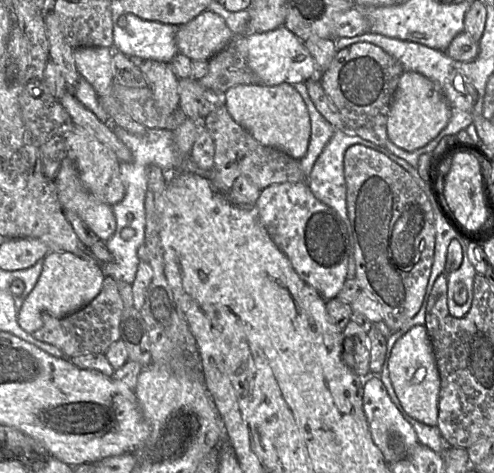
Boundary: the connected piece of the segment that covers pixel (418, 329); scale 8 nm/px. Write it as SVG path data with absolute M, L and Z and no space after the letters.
M425 325L413 326L396 341L389 359L389 377L406 413L423 424L437 426L440 374Z

